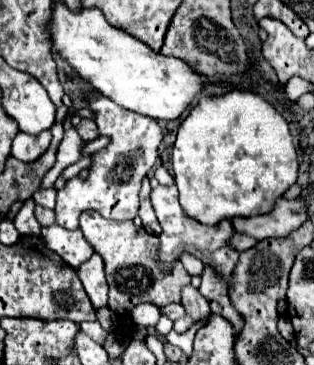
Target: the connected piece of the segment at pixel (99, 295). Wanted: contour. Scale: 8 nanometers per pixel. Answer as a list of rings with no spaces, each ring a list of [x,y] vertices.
[[[92,254],[92,258],[76,268],[78,278],[90,296],[94,308],[106,308],[108,306],[108,284],[104,278],[104,262],[98,254]]]

